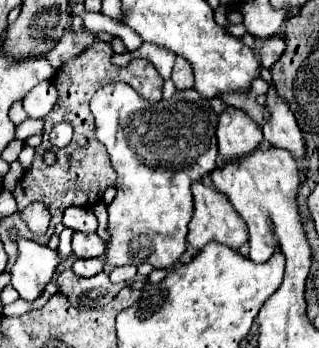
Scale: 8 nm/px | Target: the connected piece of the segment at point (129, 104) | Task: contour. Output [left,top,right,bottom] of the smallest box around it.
[90,82,216,268]

